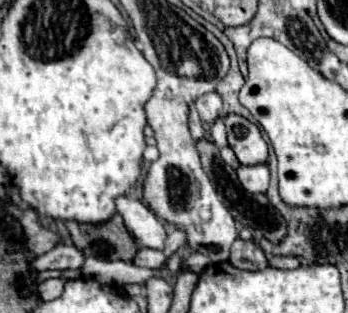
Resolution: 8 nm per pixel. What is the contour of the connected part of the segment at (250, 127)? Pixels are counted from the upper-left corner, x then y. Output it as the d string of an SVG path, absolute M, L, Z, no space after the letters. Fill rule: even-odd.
M227 114L225 126L229 146L243 166L257 166L267 162L267 144L253 122L237 114Z

